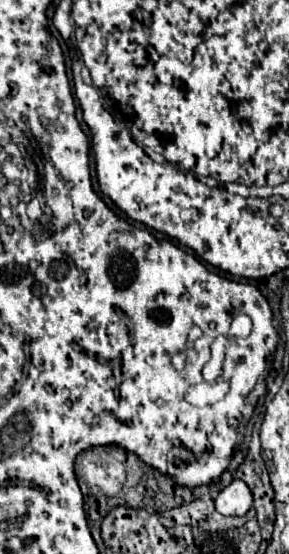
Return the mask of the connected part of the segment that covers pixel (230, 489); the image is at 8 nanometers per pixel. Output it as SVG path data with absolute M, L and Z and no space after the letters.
M234 480L216 496L216 510L222 516L244 516L252 508L252 492L242 480Z

